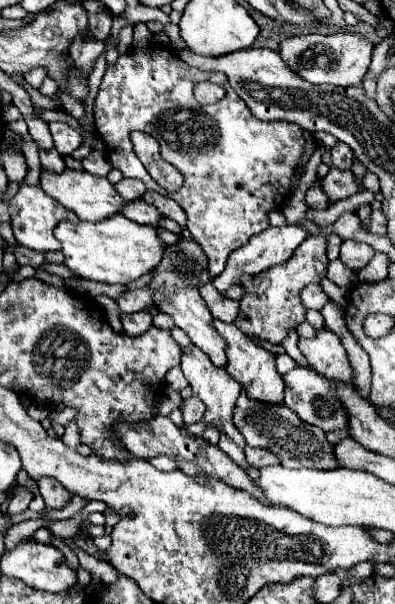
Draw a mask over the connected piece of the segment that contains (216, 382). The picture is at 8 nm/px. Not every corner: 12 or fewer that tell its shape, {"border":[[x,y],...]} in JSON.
{"border":[[197,348],[181,370],[205,402],[201,422],[221,432],[219,448],[249,470],[245,438],[233,424],[241,386]]}

